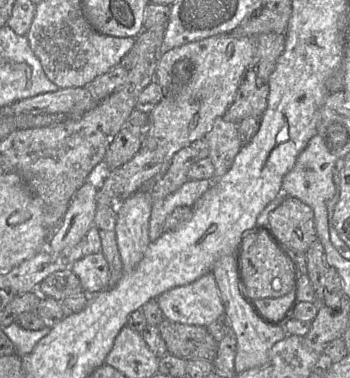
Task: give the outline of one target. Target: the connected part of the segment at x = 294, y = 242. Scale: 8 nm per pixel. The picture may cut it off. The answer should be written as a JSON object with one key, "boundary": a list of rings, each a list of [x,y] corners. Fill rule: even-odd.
{"boundary":[[[286,196],[270,213],[267,224],[292,252],[306,253],[311,244],[318,240],[313,210],[291,196]]]}

